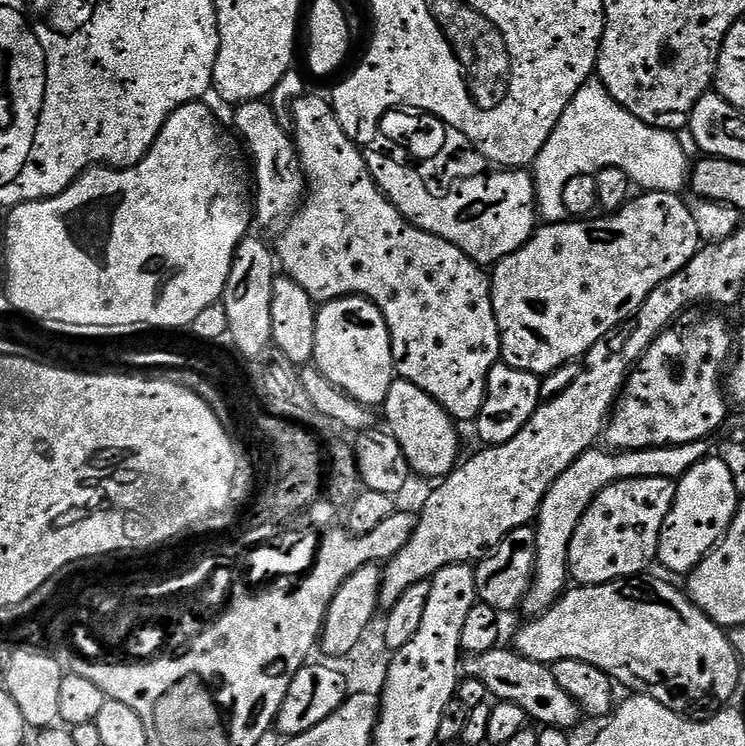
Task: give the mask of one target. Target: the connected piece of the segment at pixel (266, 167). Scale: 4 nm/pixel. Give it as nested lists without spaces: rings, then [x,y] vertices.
[[[252,100],[248,104],[239,105],[235,112],[237,128],[235,131],[254,169],[255,219],[264,228],[272,228],[275,224],[283,225],[292,219],[306,196],[306,181],[300,171],[300,161],[296,155],[293,137],[289,129],[277,118],[271,103]]]

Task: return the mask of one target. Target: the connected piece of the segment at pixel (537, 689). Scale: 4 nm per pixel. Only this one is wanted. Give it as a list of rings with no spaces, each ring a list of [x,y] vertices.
[[[497,646],[477,656],[465,655],[462,660],[462,672],[466,677],[484,684],[490,695],[497,701],[514,702],[514,706],[522,706],[526,710],[529,721],[545,728],[562,728],[572,730],[582,720],[580,707],[558,686],[558,678],[554,678],[551,667],[547,664],[530,662],[530,658],[522,658],[511,647]]]

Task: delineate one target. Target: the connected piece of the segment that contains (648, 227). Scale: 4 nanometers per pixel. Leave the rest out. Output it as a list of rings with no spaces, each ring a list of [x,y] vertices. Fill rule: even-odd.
[[[644,192],[637,200],[629,199],[619,212],[601,215],[601,220],[551,222],[545,228],[537,227],[517,252],[499,260],[490,279],[503,363],[543,378],[564,364],[587,357],[596,343],[631,321],[652,291],[685,268],[702,247],[692,208],[680,199],[674,192]]]

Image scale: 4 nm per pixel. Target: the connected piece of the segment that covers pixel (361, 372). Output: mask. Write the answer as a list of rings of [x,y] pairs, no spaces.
[[[343,296],[319,305],[314,334],[314,366],[335,388],[369,406],[383,405],[394,379],[392,343],[382,310],[364,296]]]

